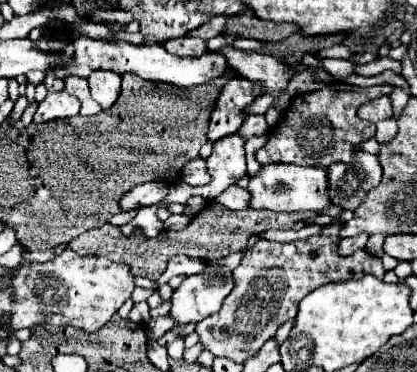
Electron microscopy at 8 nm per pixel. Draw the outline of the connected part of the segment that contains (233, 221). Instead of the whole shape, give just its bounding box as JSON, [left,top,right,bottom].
[69,202,297,280]

